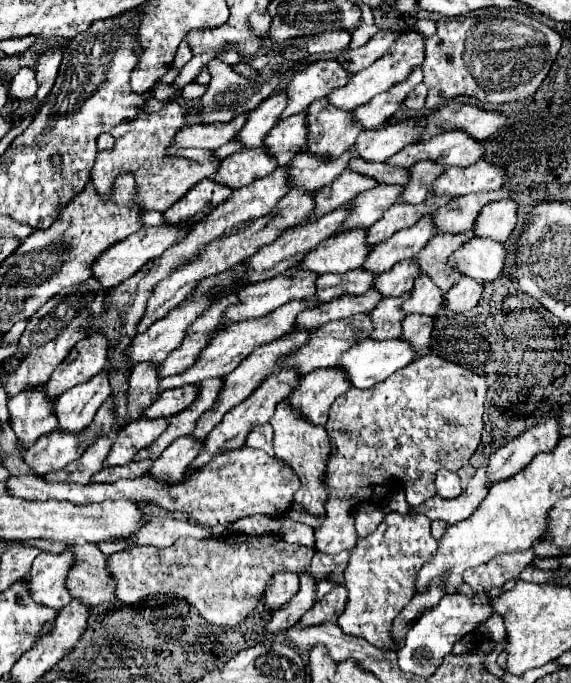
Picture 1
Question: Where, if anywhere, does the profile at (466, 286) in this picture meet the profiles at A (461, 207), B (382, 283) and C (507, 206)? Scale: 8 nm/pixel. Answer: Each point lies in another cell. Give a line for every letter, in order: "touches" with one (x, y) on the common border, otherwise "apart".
A: apart
B: apart
C: apart

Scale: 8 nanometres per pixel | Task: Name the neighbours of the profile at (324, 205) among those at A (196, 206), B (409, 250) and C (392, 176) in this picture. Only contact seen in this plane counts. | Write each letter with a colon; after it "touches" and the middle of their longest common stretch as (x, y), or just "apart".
A: apart
B: apart
C: touches (364, 174)

